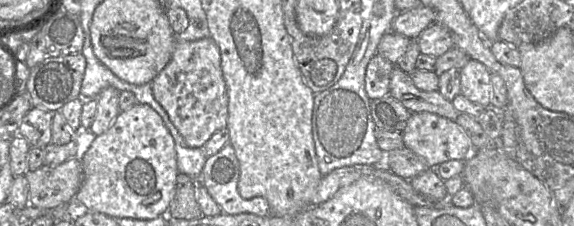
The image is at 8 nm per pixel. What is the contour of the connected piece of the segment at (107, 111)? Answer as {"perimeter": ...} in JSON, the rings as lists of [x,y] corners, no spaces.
{"perimeter":[[[112,86],[105,87],[95,98],[97,102],[94,121],[90,126],[90,133],[82,130],[82,138],[98,136],[106,132],[119,114],[118,98],[119,93]]]}

